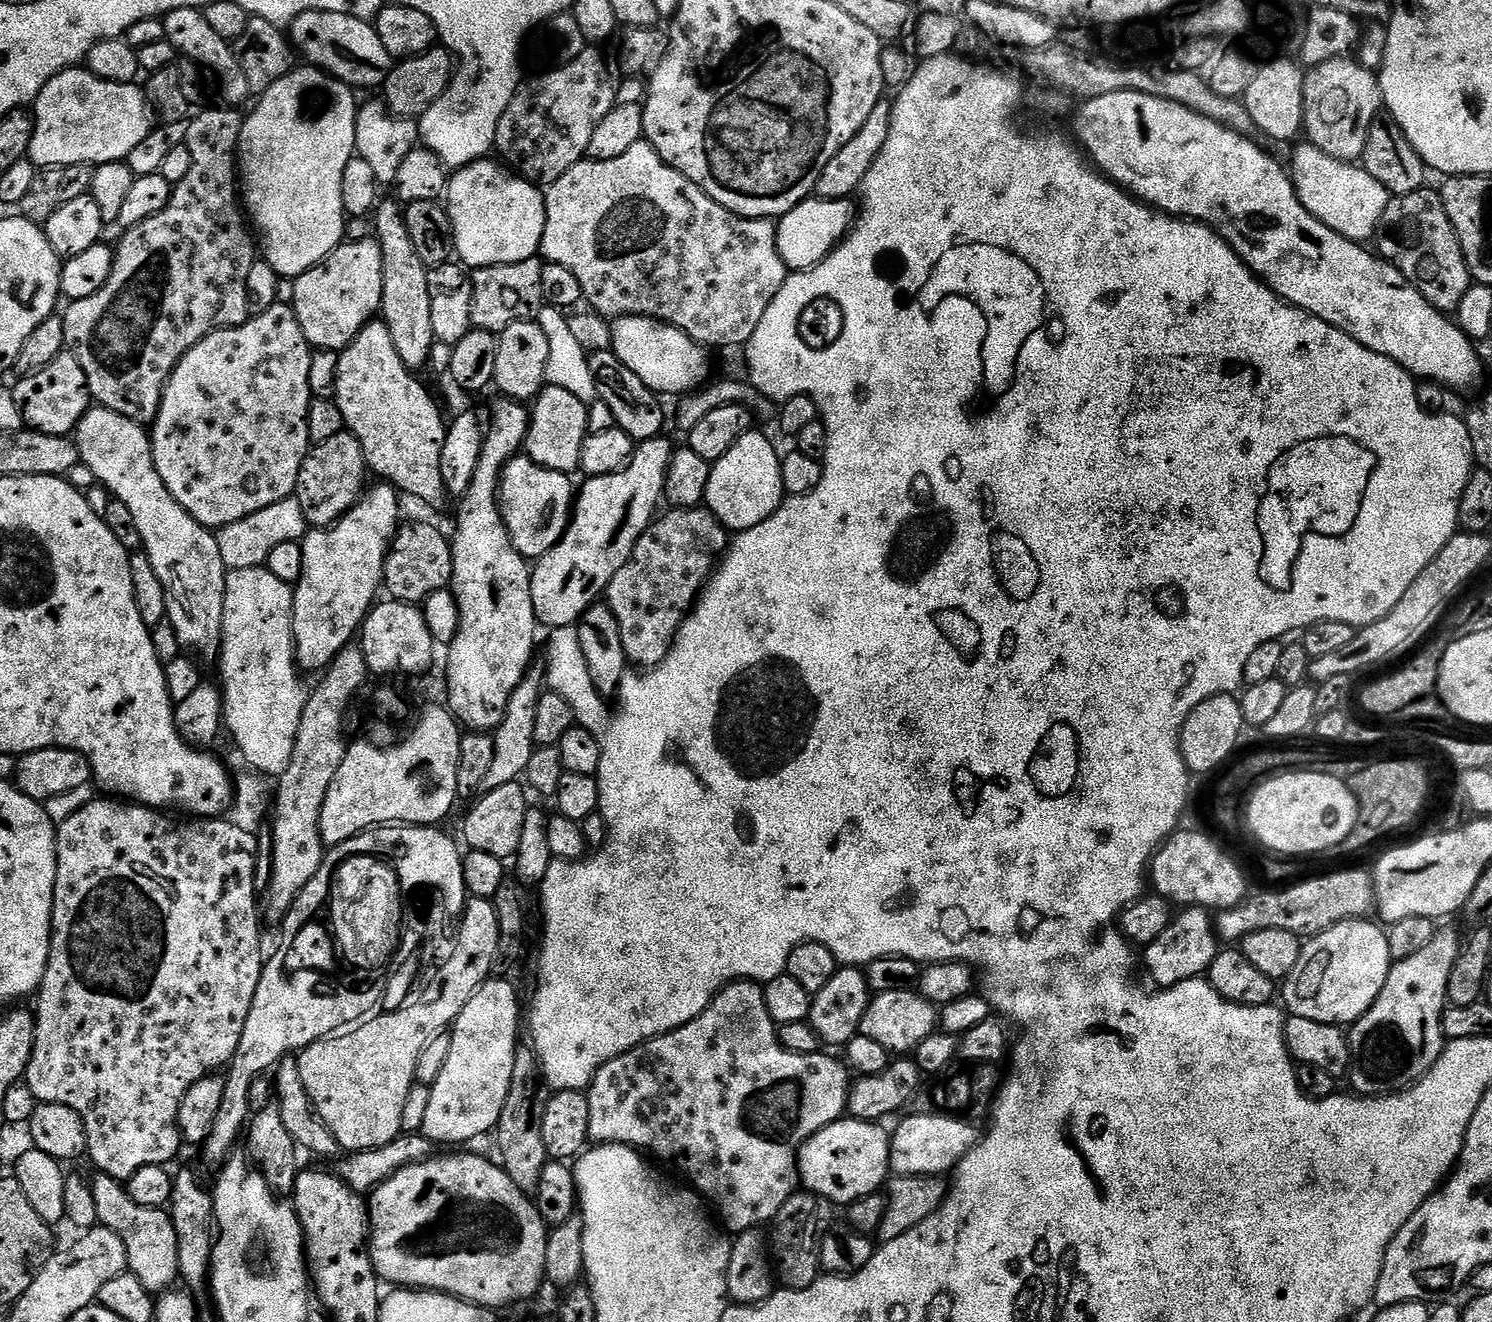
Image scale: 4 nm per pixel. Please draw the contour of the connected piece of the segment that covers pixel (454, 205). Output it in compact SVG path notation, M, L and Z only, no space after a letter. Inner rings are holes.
M492 158L455 169L448 177L446 189L455 255L461 256L459 259L472 270L533 259L540 252L546 230L544 197L537 185Z

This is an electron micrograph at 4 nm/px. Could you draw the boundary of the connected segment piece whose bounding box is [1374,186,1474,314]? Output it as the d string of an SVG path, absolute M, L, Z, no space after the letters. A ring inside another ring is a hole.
M1425 186L1414 190L1414 194L1392 196L1386 210L1376 227L1374 237L1375 251L1383 259L1395 266L1403 276L1440 312L1455 313L1458 302L1462 302L1462 294L1472 287L1474 281L1462 254L1462 246L1454 234L1454 226L1450 226L1450 218L1446 218L1446 206L1442 206L1442 198L1435 187Z

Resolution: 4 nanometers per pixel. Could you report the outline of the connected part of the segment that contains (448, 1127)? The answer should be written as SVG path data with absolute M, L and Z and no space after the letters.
M489 978L479 990L474 994L474 998L470 998L470 1002L466 1002L466 1006L462 1010L462 1014L456 1016L456 1022L450 1029L452 1041L450 1042L450 1055L446 1058L446 1066L442 1066L442 1074L438 1074L438 1078L431 1084L432 1093L430 1094L430 1107L426 1109L426 1122L422 1122L420 1132L427 1140L431 1140L433 1145L440 1144L456 1144L452 1146L464 1146L467 1140L476 1140L479 1136L484 1136L495 1129L496 1123L499 1121L499 1115L502 1114L502 1108L506 1103L508 1093L510 1093L510 1082L513 1077L515 1052L518 1045L516 1039L516 1031L522 1028L522 1008L520 1012L520 1000L516 997L516 988L511 984L508 978Z

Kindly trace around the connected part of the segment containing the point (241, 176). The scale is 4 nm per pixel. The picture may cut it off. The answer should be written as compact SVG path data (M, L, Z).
M311 66L293 67L274 86L259 93L256 109L249 116L243 117L240 126L240 147L238 149L238 188L242 193L242 204L246 209L247 219L258 237L258 248L262 258L282 278L295 278L301 276L306 270L310 270L315 264L321 264L333 250L345 239L344 220L346 213L342 206L342 170L346 170L346 162L354 158L356 151L356 113L358 111L358 100L355 100L353 89L347 84L333 80L327 72L321 72L319 68Z

